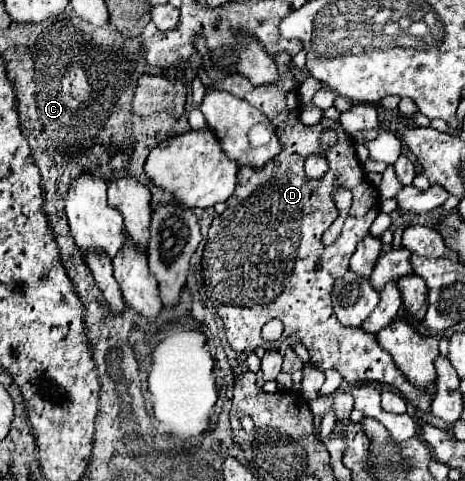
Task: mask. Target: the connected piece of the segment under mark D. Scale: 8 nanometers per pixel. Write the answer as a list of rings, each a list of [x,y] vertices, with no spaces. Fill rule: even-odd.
[[[285,53],[277,55],[275,59],[279,73],[285,77],[285,81],[281,81],[281,85],[263,85],[263,87],[253,87],[249,83],[249,79],[245,79],[243,75],[235,73],[235,75],[223,75],[221,79],[215,77],[213,79],[213,87],[215,89],[225,89],[229,93],[233,93],[239,99],[245,99],[247,103],[251,103],[253,107],[257,107],[261,113],[267,115],[267,119],[275,125],[275,133],[279,137],[281,143],[281,153],[279,157],[269,163],[263,171],[253,171],[249,167],[241,167],[237,171],[237,189],[235,193],[227,199],[227,211],[217,215],[209,227],[207,233],[207,243],[203,249],[203,259],[205,261],[205,269],[203,269],[203,277],[205,277],[205,285],[209,285],[213,291],[217,291],[217,295],[213,297],[213,305],[217,307],[217,313],[221,315],[223,323],[225,323],[225,335],[227,341],[231,345],[233,351],[241,353],[245,349],[257,349],[257,347],[265,347],[267,343],[261,339],[261,327],[269,321],[269,319],[281,319],[285,329],[281,335],[281,341],[285,341],[287,337],[295,335],[305,343],[305,349],[311,355],[311,361],[321,365],[321,369],[337,369],[347,383],[363,383],[363,381],[381,381],[387,383],[395,389],[401,391],[401,395],[411,401],[415,407],[419,407],[421,411],[429,411],[431,405],[431,395],[427,391],[421,391],[417,387],[413,387],[403,373],[395,367],[391,355],[387,351],[383,351],[377,345],[377,337],[371,333],[365,333],[363,329],[351,329],[351,327],[343,327],[333,309],[331,309],[331,291],[335,285],[335,279],[339,279],[341,275],[347,273],[349,269],[349,259],[359,243],[359,239],[363,235],[369,235],[369,227],[373,223],[373,219],[379,213],[379,195],[377,189],[371,187],[371,183],[365,177],[363,165],[355,155],[355,145],[351,141],[351,137],[343,131],[343,127],[339,127],[339,121],[331,121],[331,119],[321,119],[317,125],[307,127],[299,121],[299,99],[297,99],[297,81],[291,77],[289,71],[289,63],[291,57]],[[327,127],[333,127],[339,135],[339,141],[333,149],[323,151],[319,147],[319,133]],[[311,153],[319,153],[327,159],[329,163],[329,171],[321,177],[321,179],[311,179],[305,175],[303,171],[303,163],[305,157]],[[343,185],[343,189],[351,189],[353,193],[353,205],[351,205],[351,213],[345,219],[343,225],[343,233],[341,237],[331,245],[331,247],[323,247],[321,245],[321,235],[323,231],[339,217],[339,211],[335,207],[333,201],[333,193]],[[317,261],[323,261],[319,269],[315,269]]]

